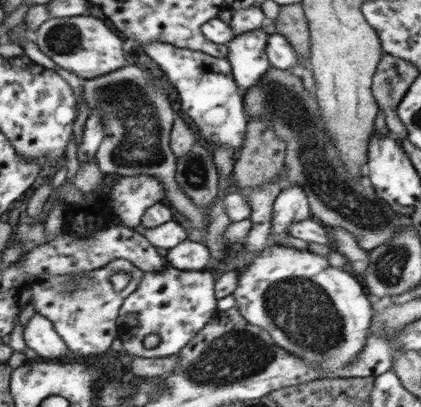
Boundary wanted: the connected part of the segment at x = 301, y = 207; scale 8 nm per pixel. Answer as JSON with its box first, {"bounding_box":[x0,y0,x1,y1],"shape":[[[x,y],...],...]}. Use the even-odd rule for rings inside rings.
{"bounding_box":[271,184,312,236],"shape":[[[288,184],[273,203],[271,215],[271,230],[281,236],[287,236],[289,226],[293,222],[301,222],[312,218],[310,205],[305,192],[299,186]]]}

